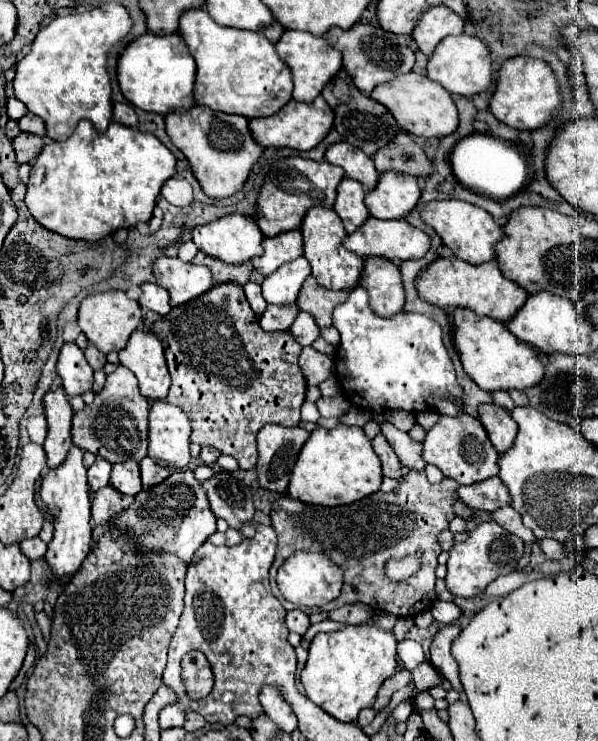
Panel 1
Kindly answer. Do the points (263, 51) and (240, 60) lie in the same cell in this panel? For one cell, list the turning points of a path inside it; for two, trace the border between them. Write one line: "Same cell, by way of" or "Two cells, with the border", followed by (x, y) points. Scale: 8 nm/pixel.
Same cell, by way of (261, 51)

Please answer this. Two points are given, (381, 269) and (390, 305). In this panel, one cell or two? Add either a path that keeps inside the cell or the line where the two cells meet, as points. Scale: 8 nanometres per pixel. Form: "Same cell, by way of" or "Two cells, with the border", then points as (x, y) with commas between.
Same cell, by way of (383, 287)

